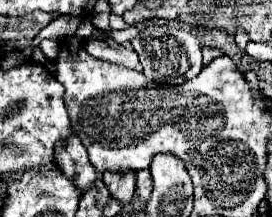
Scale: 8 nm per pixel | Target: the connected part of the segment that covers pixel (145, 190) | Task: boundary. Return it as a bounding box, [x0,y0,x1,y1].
[137,169,153,199]

